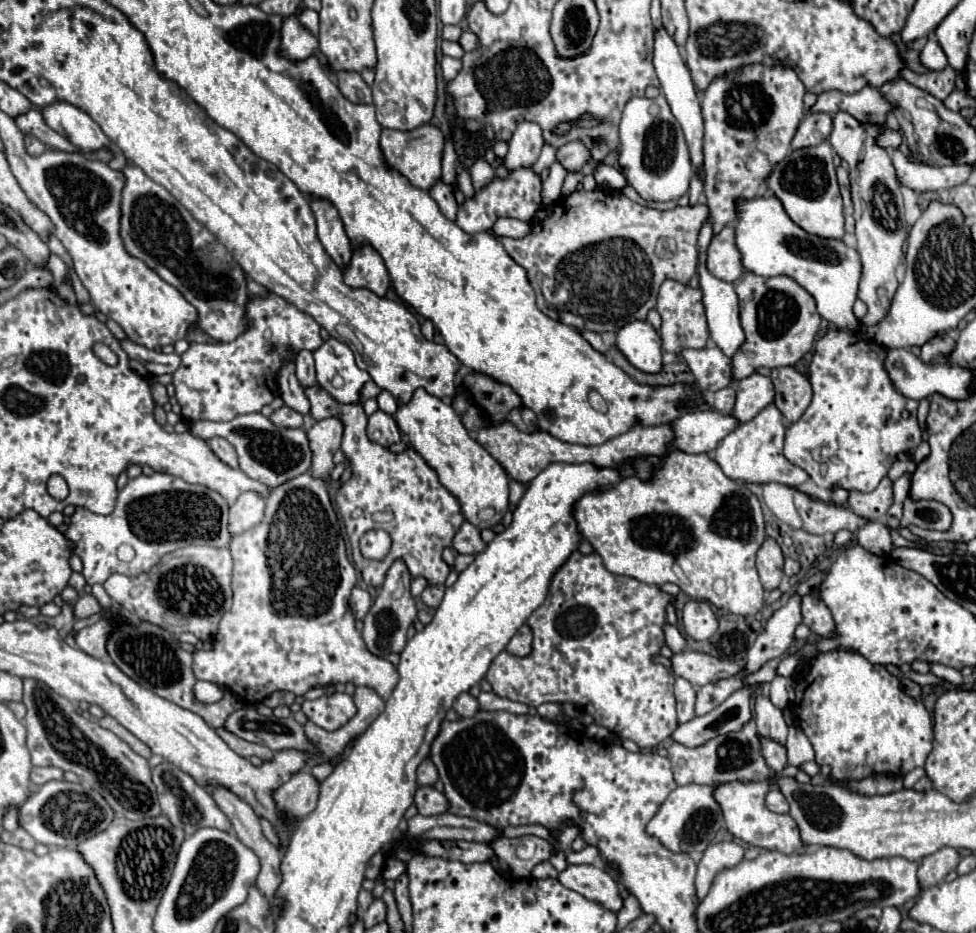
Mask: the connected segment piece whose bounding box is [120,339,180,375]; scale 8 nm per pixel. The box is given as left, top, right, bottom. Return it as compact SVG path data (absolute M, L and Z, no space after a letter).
M122 339L120 341L122 349L126 351L126 355L130 359L136 359L140 361L150 373L154 375L164 375L164 373L174 373L178 369L178 363L180 363L180 355L176 353L158 353L158 351L152 351L152 349L146 349L130 339Z

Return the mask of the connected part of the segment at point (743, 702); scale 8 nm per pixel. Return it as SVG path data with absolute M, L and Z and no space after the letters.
M744 685L710 713L694 717L692 721L678 725L674 735L670 737L674 737L676 743L682 743L686 747L698 747L716 735L738 731L742 723L748 723L752 719L750 699L754 697L758 687L760 685Z

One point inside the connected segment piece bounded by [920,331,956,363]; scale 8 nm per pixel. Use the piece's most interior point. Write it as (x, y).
(941, 344)

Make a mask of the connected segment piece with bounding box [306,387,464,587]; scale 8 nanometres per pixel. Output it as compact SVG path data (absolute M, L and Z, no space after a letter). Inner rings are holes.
M310 387L306 397L310 399L312 417L316 421L336 417L344 425L342 451L352 467L352 477L338 489L336 503L354 549L354 563L360 569L364 581L368 585L380 587L390 563L394 559L404 559L412 577L422 575L430 585L444 583L450 567L442 561L440 553L444 547L452 547L454 533L464 523L464 515L460 513L456 497L440 485L436 471L430 469L412 447L404 449L402 453L392 453L378 443L370 443L366 437L366 413L360 403L354 403L354 407L342 407L342 403L334 403L334 399L330 399L322 387ZM380 513L388 513L392 519L378 523L374 515ZM370 529L384 529L392 539L392 549L380 561L366 559L358 549L360 537Z

